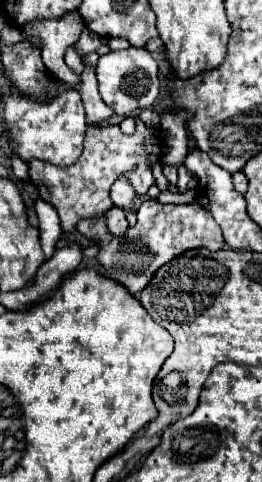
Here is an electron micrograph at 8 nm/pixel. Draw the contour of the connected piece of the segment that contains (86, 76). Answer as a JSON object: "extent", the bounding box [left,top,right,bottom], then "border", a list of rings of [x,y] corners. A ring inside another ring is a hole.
{"extent":[81,66,113,124],"border":[[[85,66],[85,72],[83,72],[81,96],[83,96],[85,110],[87,110],[87,124],[99,124],[101,120],[105,120],[113,114],[113,110],[99,98],[95,70],[89,68],[89,66]]]}

